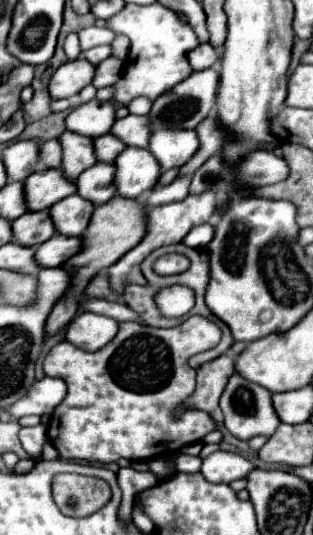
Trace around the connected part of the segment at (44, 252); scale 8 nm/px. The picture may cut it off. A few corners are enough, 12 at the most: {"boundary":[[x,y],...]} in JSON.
{"boundary":[[55,234],[37,246],[41,268],[57,268],[81,248],[81,238]]}

